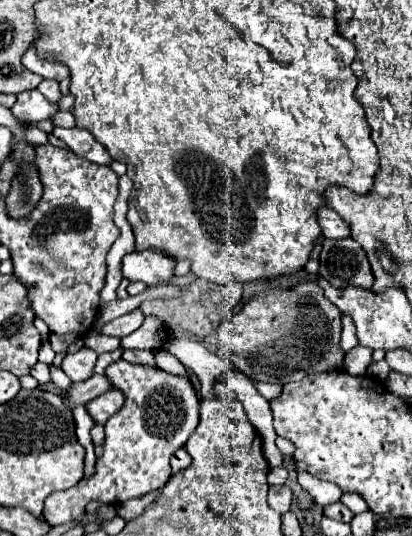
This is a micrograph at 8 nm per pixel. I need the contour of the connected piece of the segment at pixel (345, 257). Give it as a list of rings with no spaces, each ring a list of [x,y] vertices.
[[[353,238],[323,240],[319,276],[323,276],[331,286],[365,286],[373,284],[373,274],[363,248]]]

